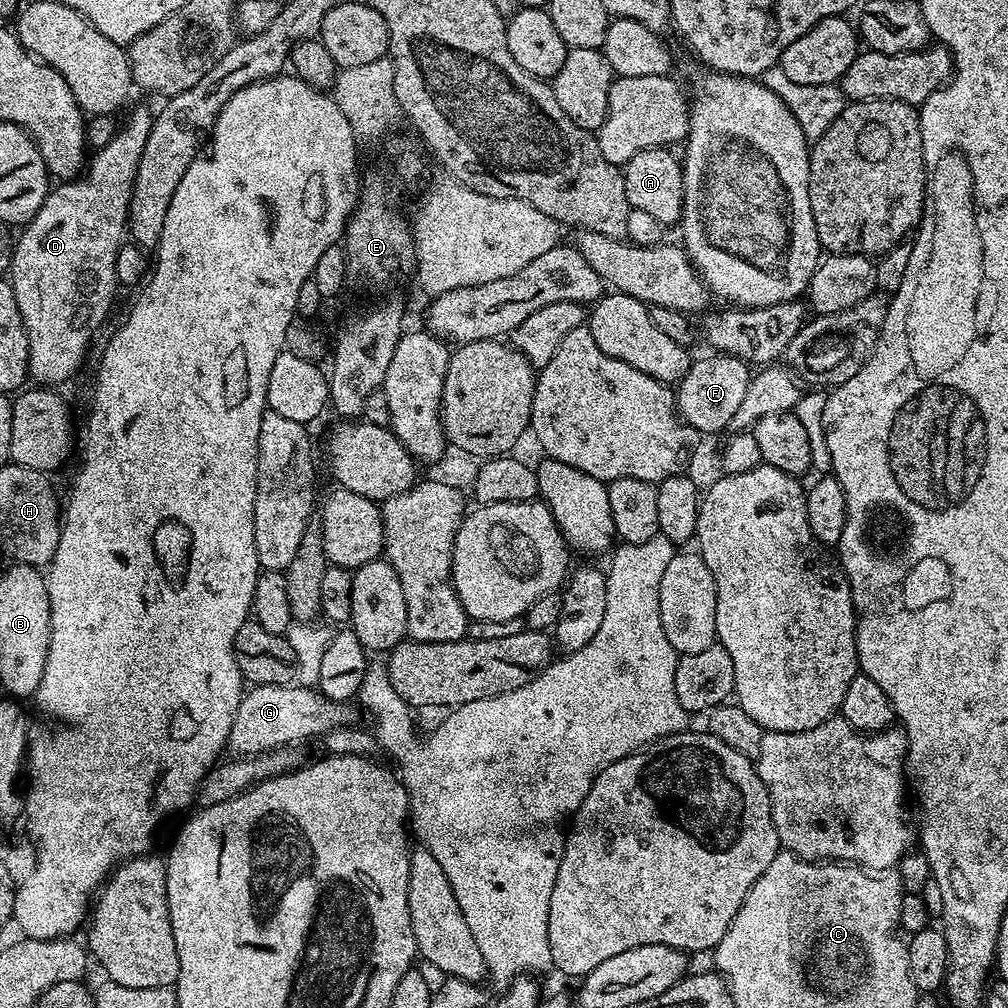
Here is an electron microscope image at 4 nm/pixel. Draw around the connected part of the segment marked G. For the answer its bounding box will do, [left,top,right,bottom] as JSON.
[227,684,351,756]

